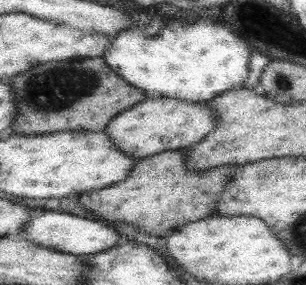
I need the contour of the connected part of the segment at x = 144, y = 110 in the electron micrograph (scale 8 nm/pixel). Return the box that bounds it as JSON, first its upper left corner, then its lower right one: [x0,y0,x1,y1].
[104,98,218,159]

